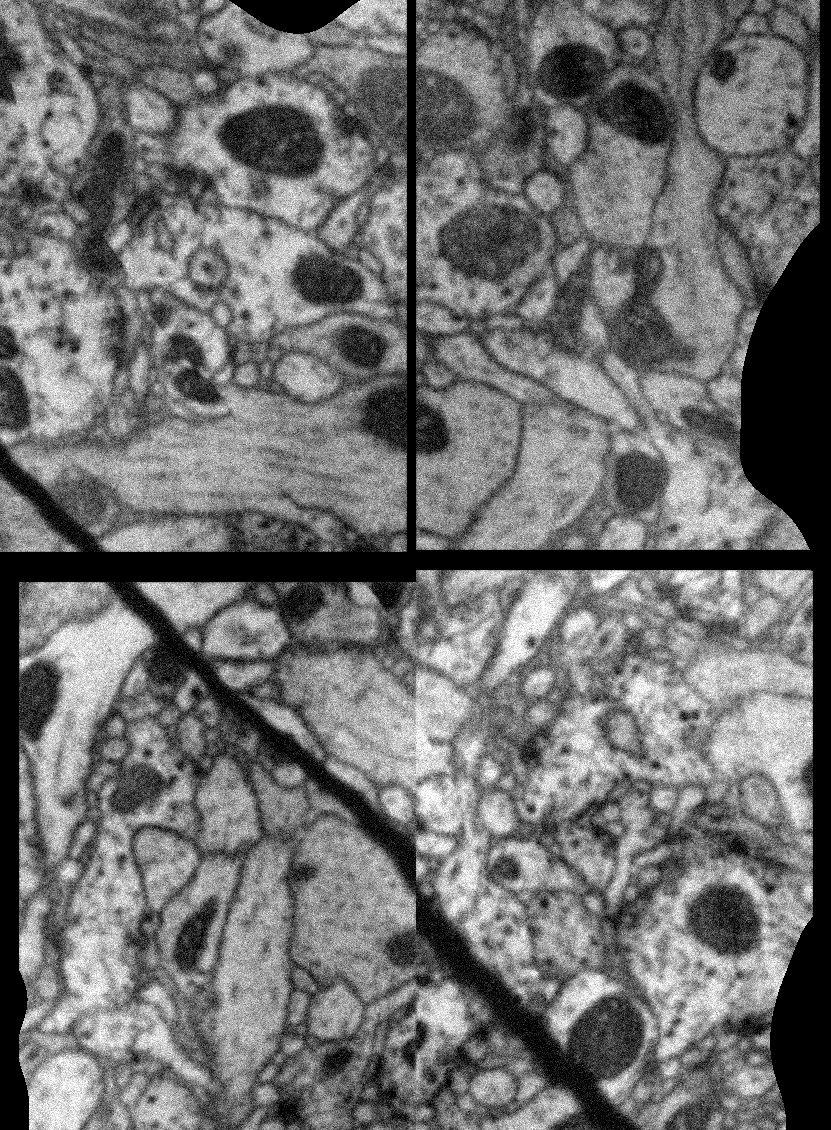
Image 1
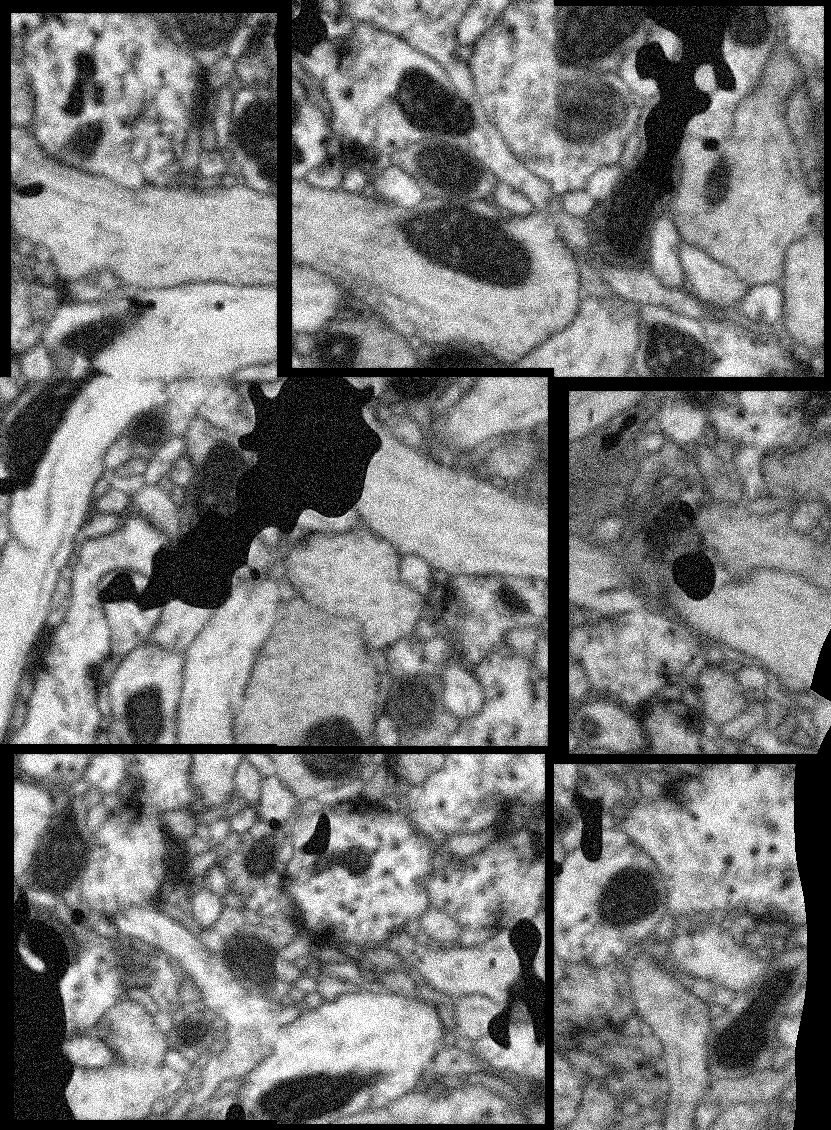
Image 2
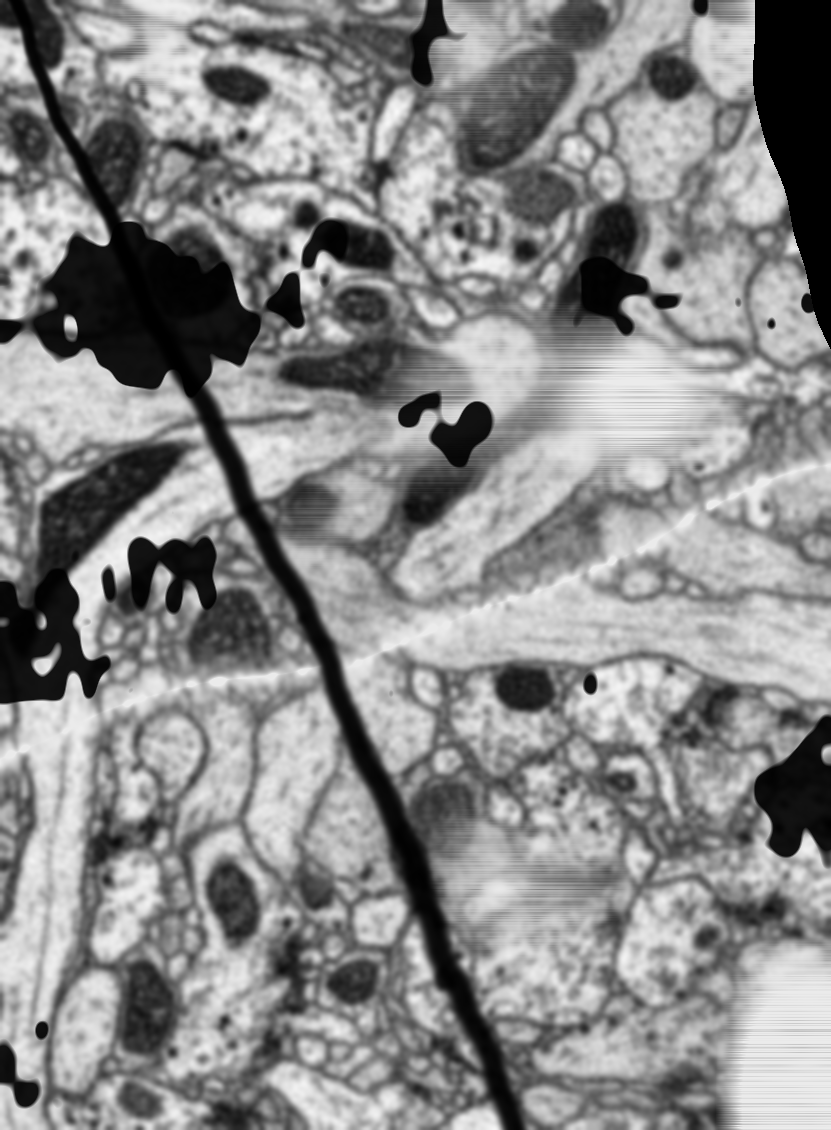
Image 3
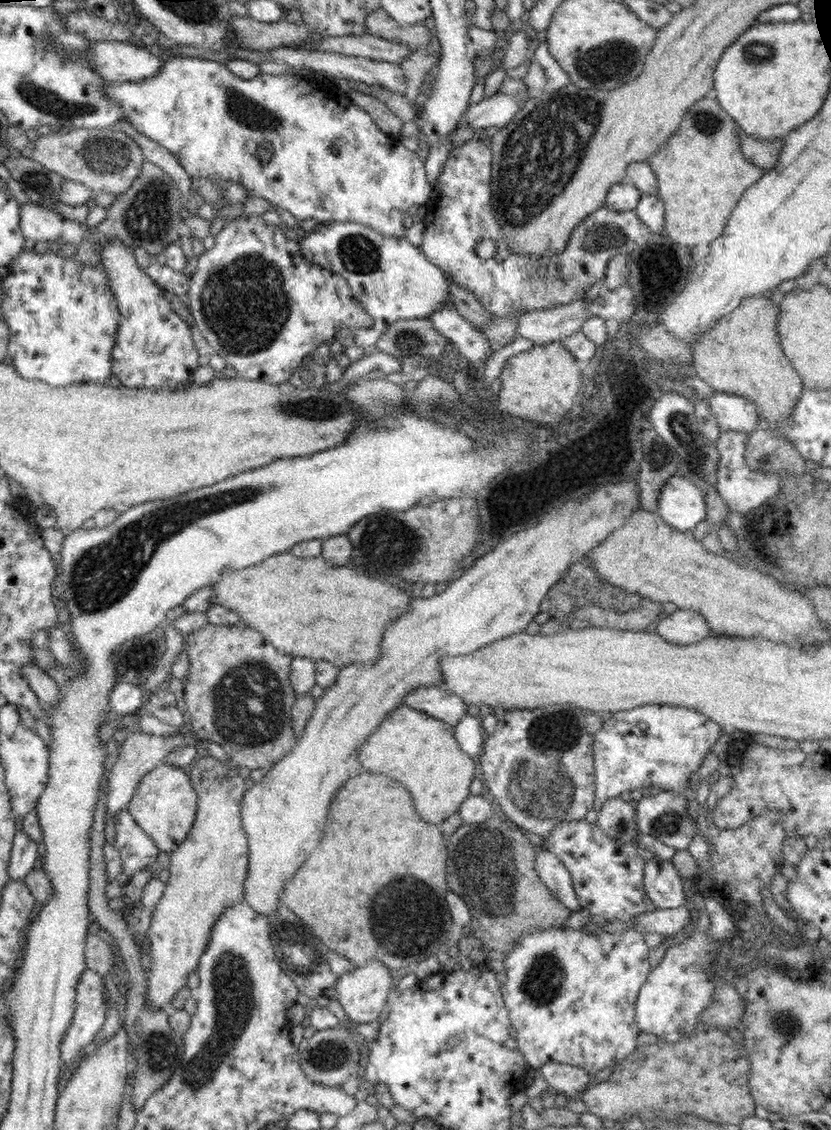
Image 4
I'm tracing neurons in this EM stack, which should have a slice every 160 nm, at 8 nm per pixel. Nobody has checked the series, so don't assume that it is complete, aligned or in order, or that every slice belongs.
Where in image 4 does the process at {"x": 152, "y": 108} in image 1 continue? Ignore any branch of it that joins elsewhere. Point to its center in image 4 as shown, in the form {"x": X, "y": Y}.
{"x": 116, "y": 62}

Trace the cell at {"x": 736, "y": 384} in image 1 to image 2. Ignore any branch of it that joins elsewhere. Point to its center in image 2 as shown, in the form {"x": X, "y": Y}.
{"x": 765, "y": 304}

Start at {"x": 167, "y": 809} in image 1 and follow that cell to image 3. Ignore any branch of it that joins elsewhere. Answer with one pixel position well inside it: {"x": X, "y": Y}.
{"x": 131, "y": 886}

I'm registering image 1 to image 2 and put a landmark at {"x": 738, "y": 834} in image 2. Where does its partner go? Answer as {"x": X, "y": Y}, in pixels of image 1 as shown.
{"x": 718, "y": 947}

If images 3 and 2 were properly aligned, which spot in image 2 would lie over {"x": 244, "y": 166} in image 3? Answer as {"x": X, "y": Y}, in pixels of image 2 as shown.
{"x": 350, "y": 10}

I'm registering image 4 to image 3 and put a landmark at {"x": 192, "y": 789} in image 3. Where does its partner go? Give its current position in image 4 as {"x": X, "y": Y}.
{"x": 189, "y": 853}

